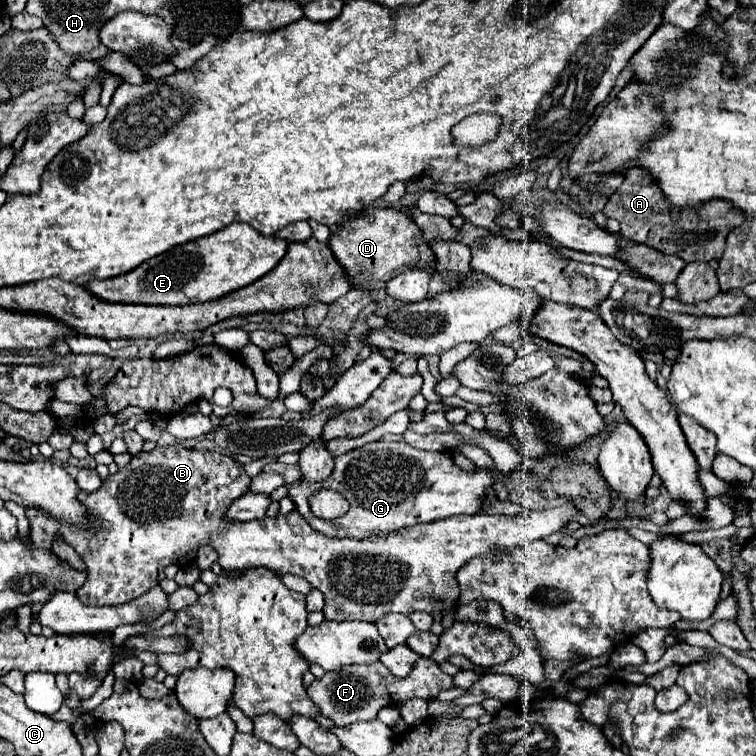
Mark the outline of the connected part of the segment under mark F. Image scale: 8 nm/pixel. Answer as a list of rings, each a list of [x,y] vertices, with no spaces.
[[[420,658],[406,678],[396,678],[382,662],[368,666],[350,664],[340,668],[338,672],[326,672],[320,680],[314,680],[308,686],[308,696],[314,700],[314,704],[320,706],[322,714],[330,718],[336,726],[350,726],[360,720],[374,720],[376,714],[388,704],[398,706],[412,698],[432,700],[438,696],[438,692],[448,688],[454,688],[452,676],[444,674],[432,658]]]

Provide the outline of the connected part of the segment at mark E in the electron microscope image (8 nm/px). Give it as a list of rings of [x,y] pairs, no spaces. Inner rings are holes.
[[[232,222],[230,226],[172,248],[156,258],[146,260],[138,268],[118,278],[96,280],[88,286],[102,300],[134,302],[134,304],[162,304],[162,306],[186,306],[222,298],[238,288],[252,284],[270,272],[286,254],[288,242],[276,236],[264,236],[244,222]]]

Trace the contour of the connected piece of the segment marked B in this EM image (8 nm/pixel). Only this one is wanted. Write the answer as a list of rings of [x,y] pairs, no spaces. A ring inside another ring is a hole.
[[[154,448],[150,454],[136,454],[124,468],[102,480],[96,492],[80,492],[82,504],[90,510],[96,520],[96,532],[80,530],[76,526],[56,524],[48,514],[40,510],[26,510],[30,520],[30,538],[38,548],[50,548],[54,534],[60,534],[86,564],[86,582],[76,590],[76,596],[86,606],[118,606],[132,598],[142,596],[158,582],[158,572],[170,564],[186,568],[196,560],[200,546],[210,544],[218,556],[224,570],[248,570],[264,566],[278,576],[296,574],[304,578],[312,588],[324,594],[326,606],[324,614],[328,620],[366,620],[376,622],[390,612],[412,614],[416,610],[442,612],[456,600],[456,572],[472,558],[494,558],[498,560],[504,552],[524,546],[528,542],[546,538],[562,528],[566,528],[574,516],[580,514],[574,502],[566,500],[560,506],[530,510],[524,516],[494,516],[494,514],[474,514],[474,516],[452,516],[448,520],[436,520],[426,524],[414,524],[404,530],[374,534],[362,540],[354,538],[328,538],[314,532],[310,524],[292,510],[286,516],[260,518],[250,522],[226,520],[228,506],[244,494],[250,486],[250,476],[244,472],[242,464],[234,458],[220,454],[216,450],[194,450],[194,448]]]

